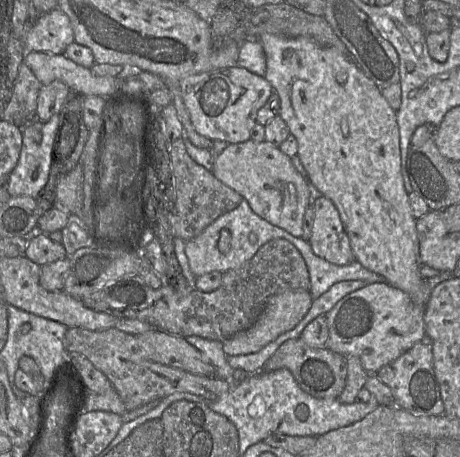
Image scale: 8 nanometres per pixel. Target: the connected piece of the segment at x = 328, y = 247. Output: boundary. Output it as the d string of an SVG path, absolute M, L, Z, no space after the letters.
M326 196L313 200L315 220L310 244L313 252L333 264L343 266L355 261L349 236L340 213Z

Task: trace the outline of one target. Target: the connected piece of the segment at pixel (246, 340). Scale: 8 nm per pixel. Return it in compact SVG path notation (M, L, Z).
M302 289L285 290L272 295L252 326L223 342L223 351L227 356L246 355L260 351L281 334L295 328L309 311L313 300L309 291Z

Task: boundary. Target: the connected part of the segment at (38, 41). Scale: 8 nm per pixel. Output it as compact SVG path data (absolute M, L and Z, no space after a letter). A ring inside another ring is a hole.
M59 8L40 14L33 28L22 40L27 52L38 51L53 54L64 54L66 47L74 41L74 31L70 19Z

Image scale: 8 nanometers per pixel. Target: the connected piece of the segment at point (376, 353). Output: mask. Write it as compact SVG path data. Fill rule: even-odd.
M371 283L343 297L327 314L327 348L345 357L357 356L369 374L396 360L426 336L425 308L415 305L409 295L388 283Z

